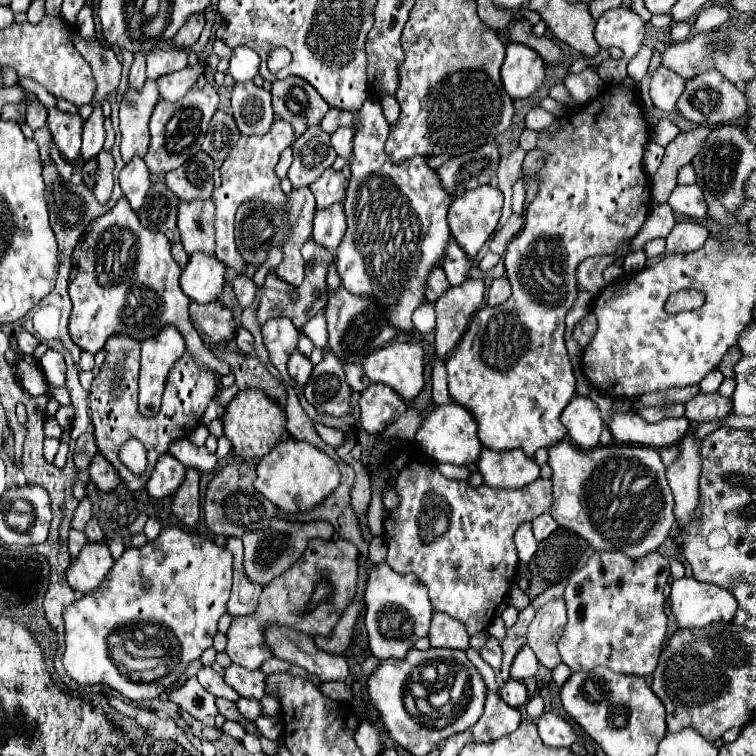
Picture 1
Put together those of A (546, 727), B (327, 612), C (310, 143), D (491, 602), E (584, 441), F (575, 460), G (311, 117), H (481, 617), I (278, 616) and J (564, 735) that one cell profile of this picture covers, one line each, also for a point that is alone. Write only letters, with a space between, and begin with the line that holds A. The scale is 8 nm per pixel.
A J
B I
C
D H
E
F
G

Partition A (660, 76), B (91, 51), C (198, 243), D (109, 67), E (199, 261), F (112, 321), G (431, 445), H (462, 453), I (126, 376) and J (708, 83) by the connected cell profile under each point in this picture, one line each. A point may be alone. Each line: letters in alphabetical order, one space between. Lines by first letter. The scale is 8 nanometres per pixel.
A
B D
C
E
F
G H
I
J

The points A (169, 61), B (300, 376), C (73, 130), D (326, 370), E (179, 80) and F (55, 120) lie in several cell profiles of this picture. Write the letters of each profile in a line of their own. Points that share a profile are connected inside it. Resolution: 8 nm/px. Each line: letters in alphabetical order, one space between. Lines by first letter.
A
B
C F
D
E

